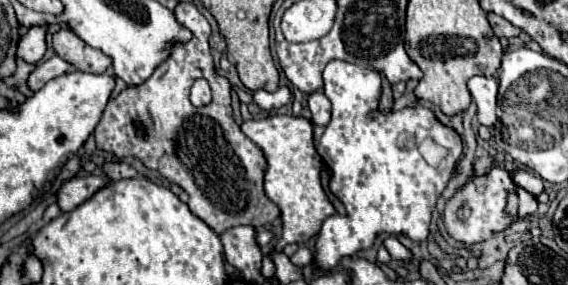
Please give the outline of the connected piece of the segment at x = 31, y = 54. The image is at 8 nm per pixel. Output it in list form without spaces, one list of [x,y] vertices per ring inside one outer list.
[[[35,25],[31,27],[19,41],[19,49],[17,55],[21,59],[25,59],[27,63],[37,63],[43,59],[45,51],[47,51],[47,43],[45,43],[45,35],[47,35],[47,25]]]

